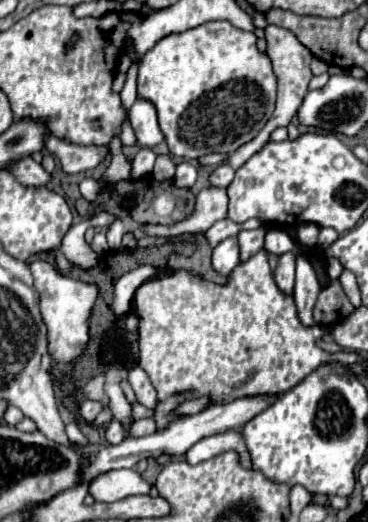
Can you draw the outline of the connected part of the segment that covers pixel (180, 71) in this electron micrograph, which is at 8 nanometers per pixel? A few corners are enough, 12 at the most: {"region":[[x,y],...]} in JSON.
{"region":[[230,22],[160,38],[138,98],[174,156],[232,154],[270,120],[276,76]]}

